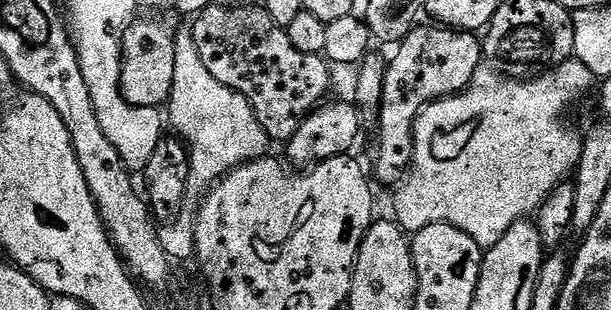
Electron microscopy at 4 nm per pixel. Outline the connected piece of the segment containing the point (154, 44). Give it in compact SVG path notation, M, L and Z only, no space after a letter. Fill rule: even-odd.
M136 19L123 33L123 62L121 63L121 79L119 86L123 98L131 105L146 109L159 109L166 106L173 91L173 67L175 66L176 30L171 30L163 21L142 21Z

